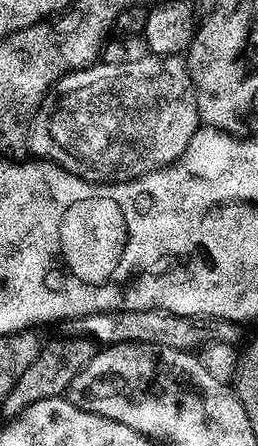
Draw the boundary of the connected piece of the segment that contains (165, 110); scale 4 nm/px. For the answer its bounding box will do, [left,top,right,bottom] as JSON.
[25,55,197,187]

